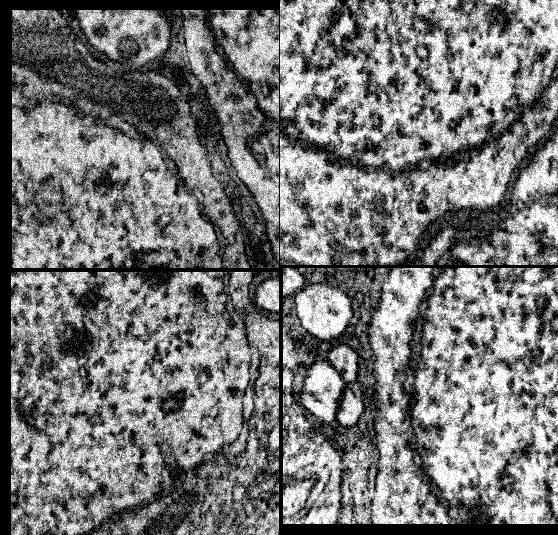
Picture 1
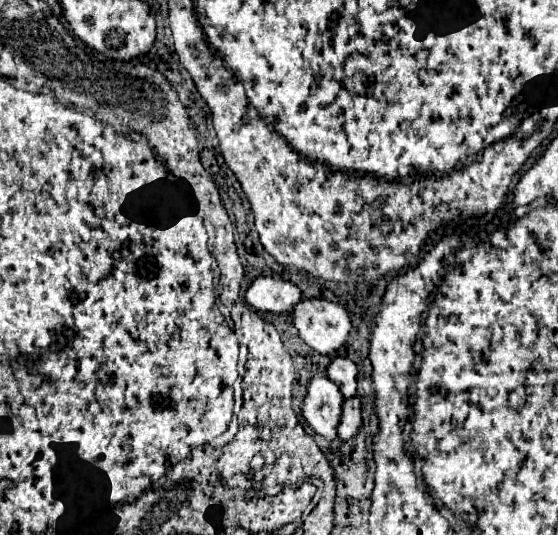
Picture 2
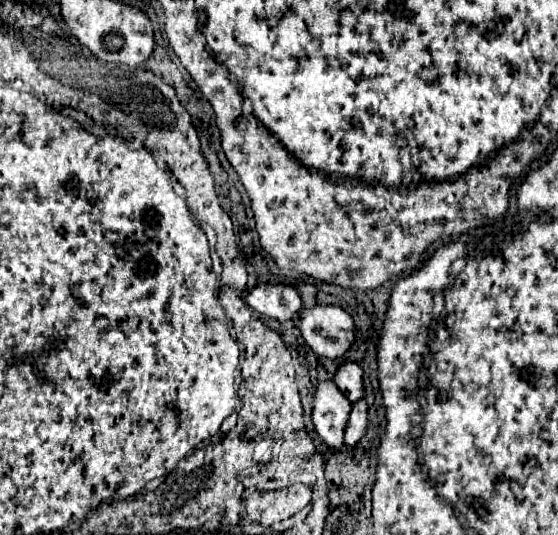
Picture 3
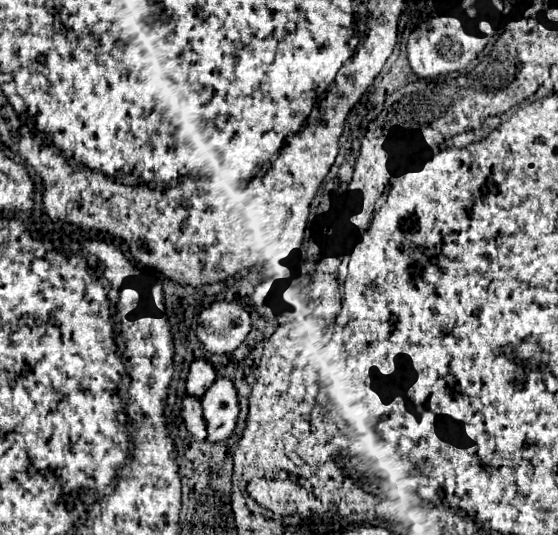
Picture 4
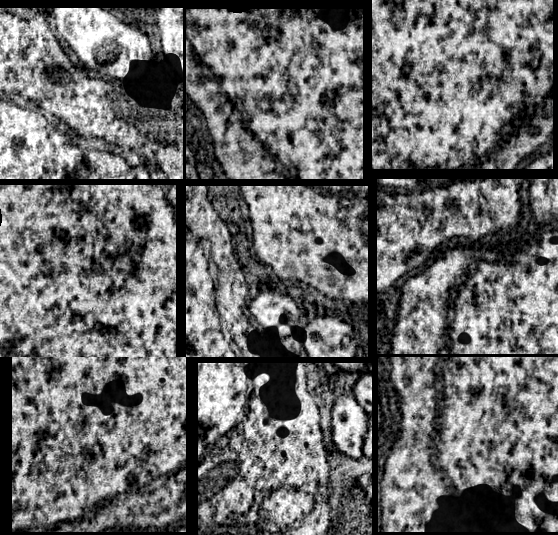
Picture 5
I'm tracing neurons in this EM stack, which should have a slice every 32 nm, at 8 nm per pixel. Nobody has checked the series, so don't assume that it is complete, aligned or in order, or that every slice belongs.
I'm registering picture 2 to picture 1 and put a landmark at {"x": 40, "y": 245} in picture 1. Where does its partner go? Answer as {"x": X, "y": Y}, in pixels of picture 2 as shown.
{"x": 28, "y": 235}

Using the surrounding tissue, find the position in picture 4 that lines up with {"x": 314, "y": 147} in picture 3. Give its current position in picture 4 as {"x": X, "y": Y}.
{"x": 246, "y": 154}

